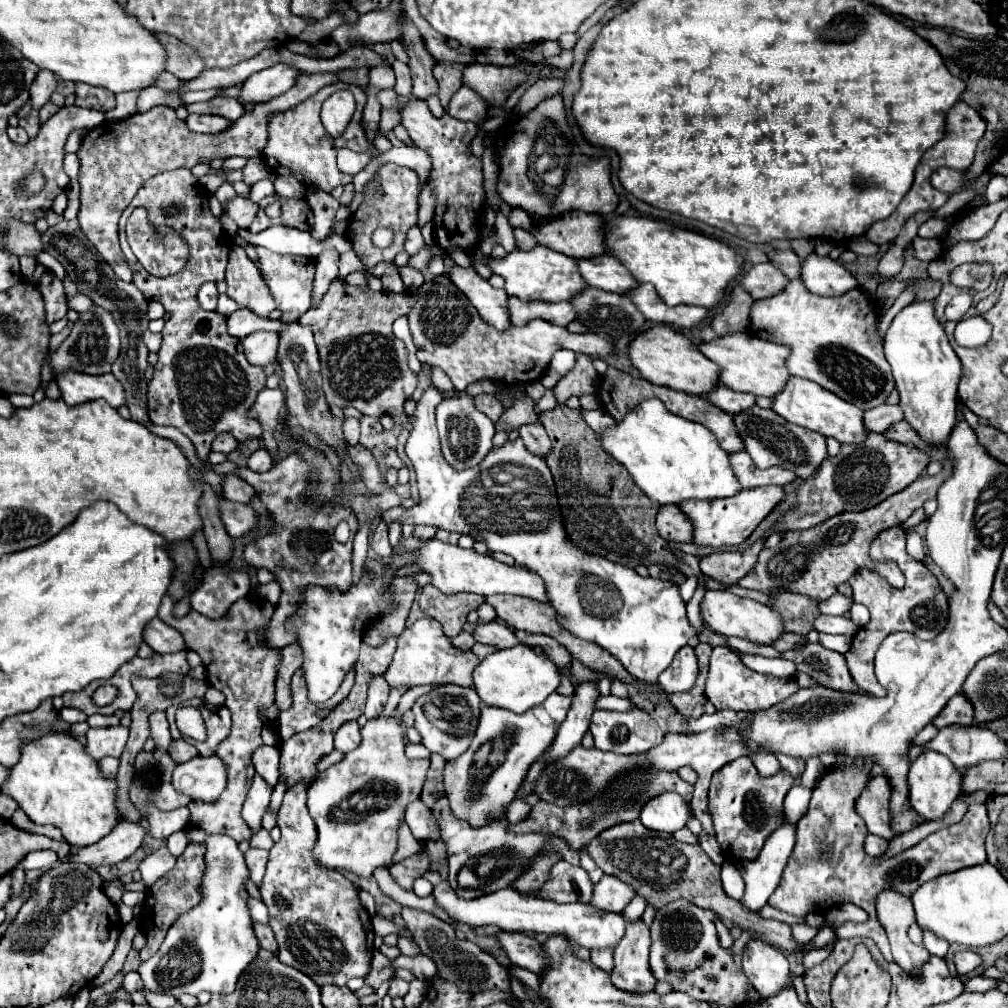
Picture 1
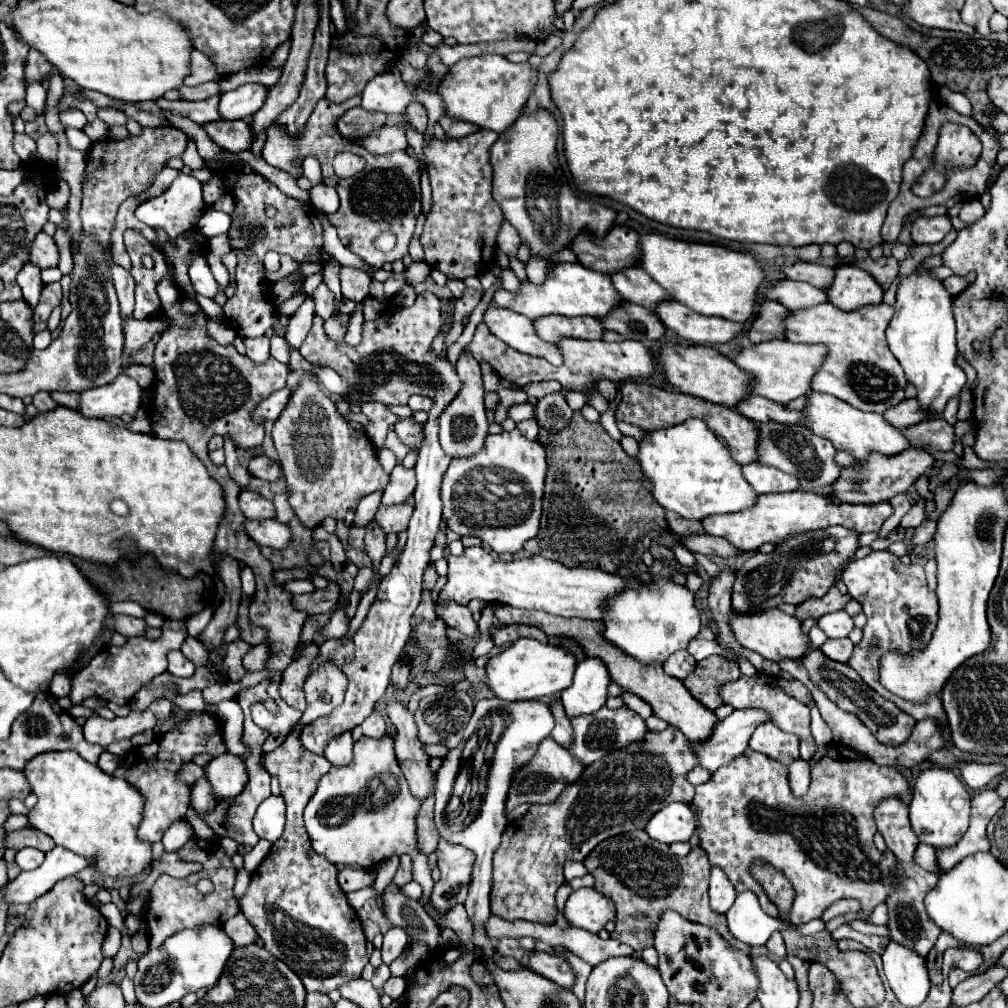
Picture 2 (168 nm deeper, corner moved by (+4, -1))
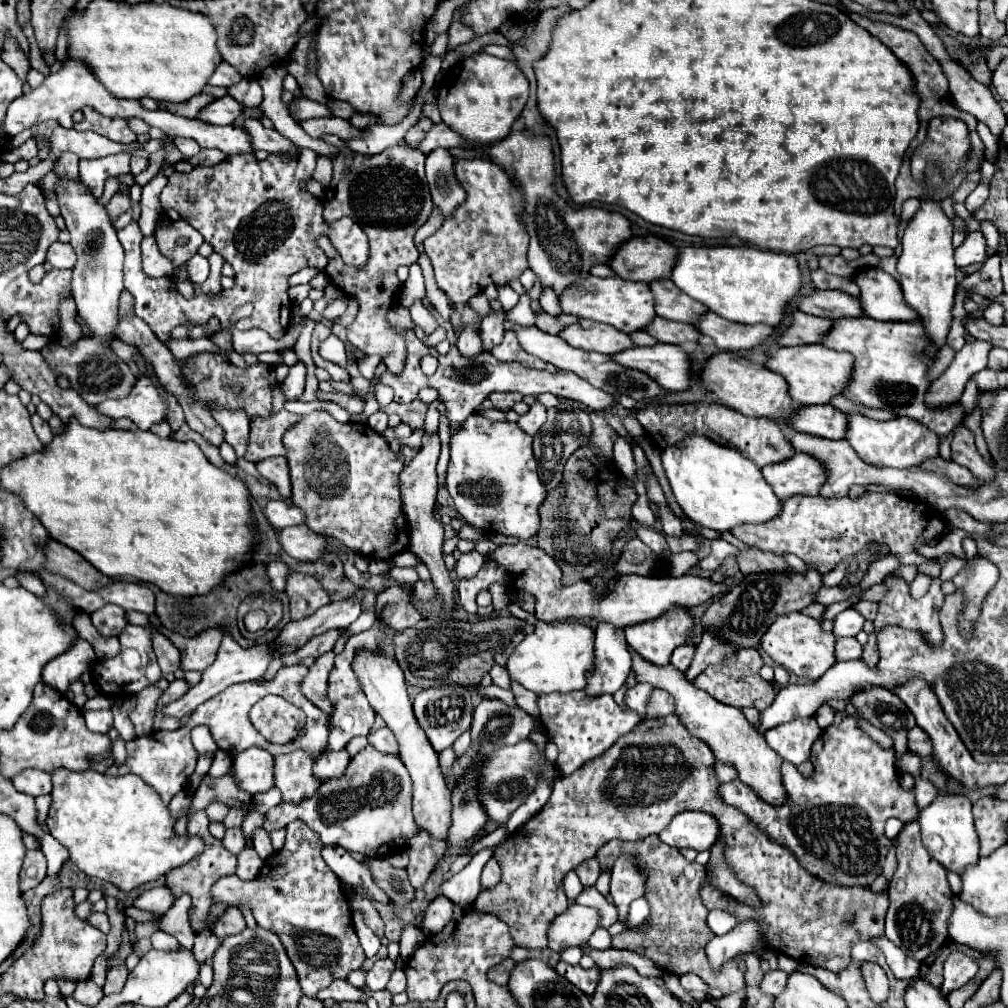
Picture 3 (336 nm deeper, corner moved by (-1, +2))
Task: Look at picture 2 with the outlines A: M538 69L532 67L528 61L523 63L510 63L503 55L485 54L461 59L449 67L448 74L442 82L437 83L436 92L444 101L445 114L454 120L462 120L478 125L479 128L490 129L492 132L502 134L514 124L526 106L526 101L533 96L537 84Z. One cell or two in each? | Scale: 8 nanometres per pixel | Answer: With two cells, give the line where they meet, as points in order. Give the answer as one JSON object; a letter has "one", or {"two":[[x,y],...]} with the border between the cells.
{"A":"one"}

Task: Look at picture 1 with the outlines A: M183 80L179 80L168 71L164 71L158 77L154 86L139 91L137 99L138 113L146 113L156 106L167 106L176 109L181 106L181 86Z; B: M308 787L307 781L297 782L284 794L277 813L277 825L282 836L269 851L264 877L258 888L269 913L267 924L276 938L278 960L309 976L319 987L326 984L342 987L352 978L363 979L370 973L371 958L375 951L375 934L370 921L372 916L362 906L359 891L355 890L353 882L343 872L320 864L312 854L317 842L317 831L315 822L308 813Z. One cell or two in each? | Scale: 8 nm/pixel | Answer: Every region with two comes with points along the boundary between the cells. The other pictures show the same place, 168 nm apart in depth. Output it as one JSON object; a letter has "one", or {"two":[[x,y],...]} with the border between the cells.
{"A":{"two":[[154,85],[169,91],[177,90],[179,92]]},"B":"one"}

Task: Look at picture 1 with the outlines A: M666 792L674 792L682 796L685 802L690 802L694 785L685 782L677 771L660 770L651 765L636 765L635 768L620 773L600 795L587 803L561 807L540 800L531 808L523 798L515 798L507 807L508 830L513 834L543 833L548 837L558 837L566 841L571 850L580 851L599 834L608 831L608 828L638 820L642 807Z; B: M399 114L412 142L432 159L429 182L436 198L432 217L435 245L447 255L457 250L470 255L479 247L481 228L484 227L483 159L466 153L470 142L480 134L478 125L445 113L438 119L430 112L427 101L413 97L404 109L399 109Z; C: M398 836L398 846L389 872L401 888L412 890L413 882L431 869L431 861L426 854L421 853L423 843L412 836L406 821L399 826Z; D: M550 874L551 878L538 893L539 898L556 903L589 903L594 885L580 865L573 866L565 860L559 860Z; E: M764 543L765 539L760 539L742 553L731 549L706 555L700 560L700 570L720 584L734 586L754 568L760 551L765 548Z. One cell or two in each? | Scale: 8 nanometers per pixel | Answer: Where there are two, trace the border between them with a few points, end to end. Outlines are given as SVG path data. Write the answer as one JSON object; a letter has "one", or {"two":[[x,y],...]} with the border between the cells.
{"A":{"two":[[531,808],[523,819],[515,823],[509,823]]},"B":"one","C":{"two":[[420,853],[414,853],[392,865]]},"D":"one","E":"one"}

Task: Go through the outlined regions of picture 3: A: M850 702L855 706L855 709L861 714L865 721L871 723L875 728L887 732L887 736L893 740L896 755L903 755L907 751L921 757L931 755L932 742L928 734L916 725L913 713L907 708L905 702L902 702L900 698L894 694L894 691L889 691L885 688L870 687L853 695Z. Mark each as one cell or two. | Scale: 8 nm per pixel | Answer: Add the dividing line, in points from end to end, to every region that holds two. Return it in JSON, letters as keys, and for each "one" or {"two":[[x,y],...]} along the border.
{"A":{"two":[[915,724],[907,733],[908,750]]}}

